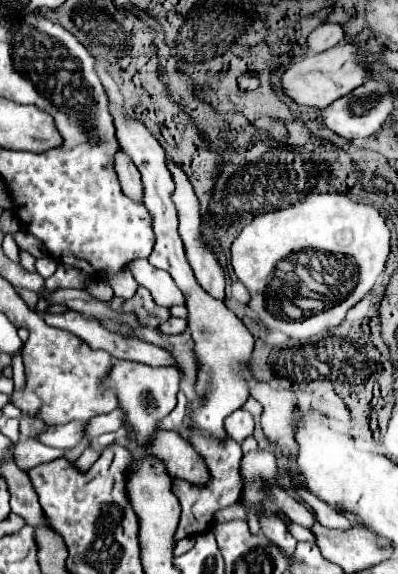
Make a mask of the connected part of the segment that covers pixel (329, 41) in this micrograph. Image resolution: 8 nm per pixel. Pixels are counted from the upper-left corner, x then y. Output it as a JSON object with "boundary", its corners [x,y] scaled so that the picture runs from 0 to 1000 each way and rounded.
{"boundary":[[[814,38],[799,49],[789,49],[779,56],[779,63],[769,66],[769,80],[774,80],[774,94],[799,94],[814,87],[839,84],[854,70],[864,70],[864,56],[859,45],[834,42],[834,38]]]}

